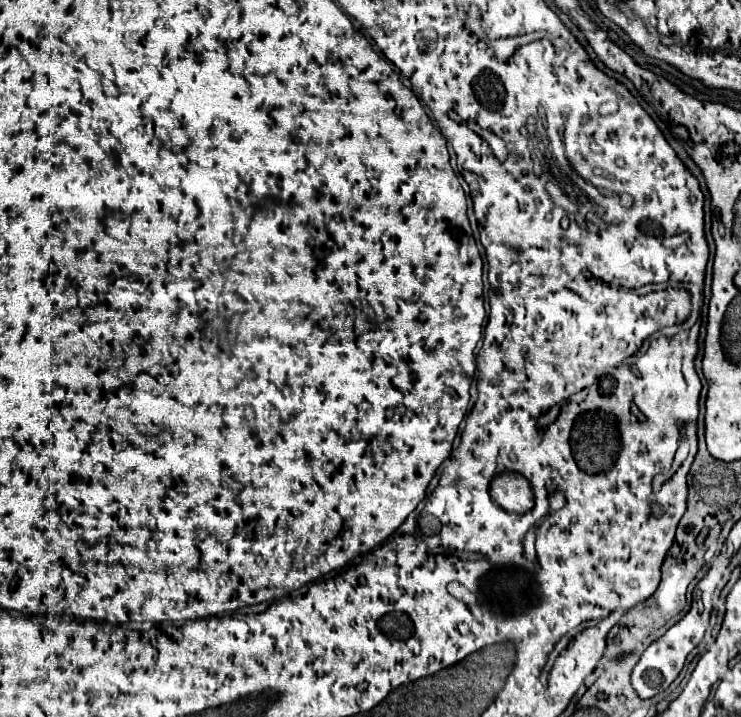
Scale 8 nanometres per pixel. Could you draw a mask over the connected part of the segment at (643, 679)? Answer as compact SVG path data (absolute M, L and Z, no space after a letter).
M695 604L683 620L679 620L675 626L671 626L659 640L655 640L643 652L639 664L633 668L633 674L631 674L633 688L637 690L637 694L641 698L653 698L655 694L661 694L679 676L687 654L701 642L705 634L705 628L709 625L710 613L711 611L703 610L703 606Z

